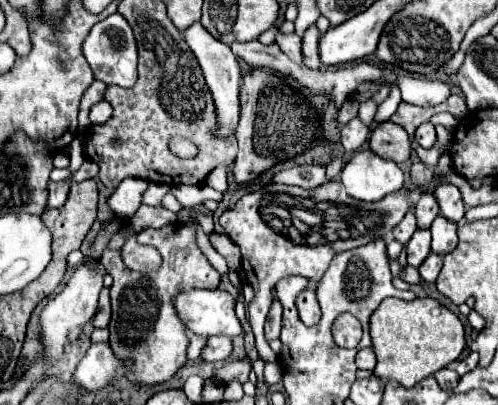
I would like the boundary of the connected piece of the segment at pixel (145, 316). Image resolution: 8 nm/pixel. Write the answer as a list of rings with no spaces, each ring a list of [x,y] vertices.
[[[171,223],[161,229],[145,229],[137,235],[137,241],[143,245],[151,245],[161,253],[163,261],[159,271],[133,275],[123,265],[121,251],[105,249],[105,253],[101,255],[101,263],[113,277],[113,315],[109,323],[109,345],[117,359],[133,361],[133,365],[129,367],[133,383],[141,387],[153,387],[169,381],[187,363],[185,351],[189,339],[185,329],[181,329],[181,321],[177,321],[171,309],[171,297],[175,297],[179,291],[217,289],[221,283],[221,275],[195,245],[195,227],[191,225]]]

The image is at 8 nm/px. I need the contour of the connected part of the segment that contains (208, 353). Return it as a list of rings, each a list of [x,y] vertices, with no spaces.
[[[209,337],[207,345],[201,351],[201,359],[203,361],[225,361],[229,359],[233,349],[233,343],[229,341],[229,337]]]

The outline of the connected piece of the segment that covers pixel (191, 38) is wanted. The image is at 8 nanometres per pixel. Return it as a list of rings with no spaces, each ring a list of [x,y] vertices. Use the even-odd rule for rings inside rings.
[[[197,21],[193,25],[189,25],[189,29],[183,31],[183,39],[189,45],[189,49],[195,53],[205,81],[213,93],[215,105],[217,105],[217,115],[219,115],[219,129],[217,135],[231,135],[235,133],[237,121],[239,121],[239,85],[241,85],[241,69],[239,69],[239,61],[237,57],[233,57],[233,51],[229,49],[229,45],[217,41],[213,35],[207,33],[207,29]]]

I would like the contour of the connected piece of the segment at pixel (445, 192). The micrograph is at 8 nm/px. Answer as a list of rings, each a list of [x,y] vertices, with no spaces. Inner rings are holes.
[[[441,183],[437,189],[435,189],[435,197],[437,197],[437,203],[439,203],[439,209],[441,209],[441,215],[453,223],[459,223],[463,219],[463,213],[465,213],[465,205],[463,205],[463,199],[461,199],[461,193],[455,185],[451,183]]]

